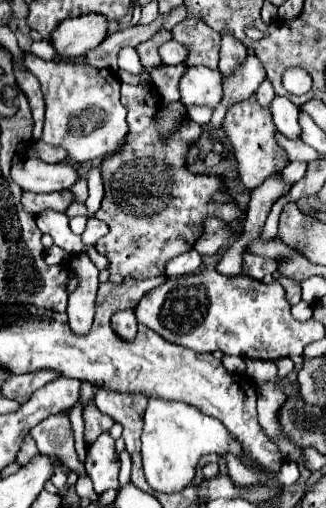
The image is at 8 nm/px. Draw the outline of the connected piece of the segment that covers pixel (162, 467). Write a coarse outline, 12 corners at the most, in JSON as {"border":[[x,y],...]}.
{"border":[[154,396],[142,430],[146,480],[180,492],[200,456],[240,456],[222,422]]}

